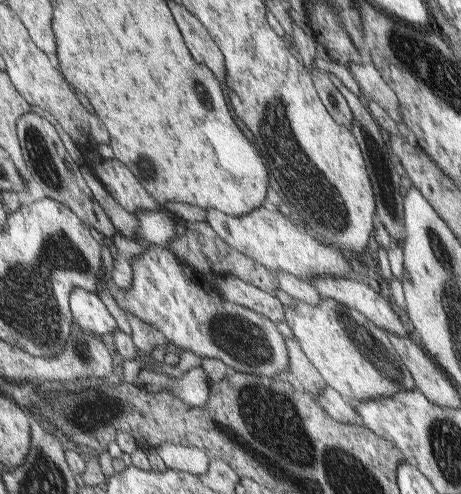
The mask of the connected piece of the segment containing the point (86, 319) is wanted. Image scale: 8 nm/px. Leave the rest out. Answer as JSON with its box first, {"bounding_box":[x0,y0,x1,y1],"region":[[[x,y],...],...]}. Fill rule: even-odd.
{"bounding_box":[71,288,116,337],"region":[[[79,288],[71,298],[76,324],[97,337],[114,334],[116,320],[95,292]]]}

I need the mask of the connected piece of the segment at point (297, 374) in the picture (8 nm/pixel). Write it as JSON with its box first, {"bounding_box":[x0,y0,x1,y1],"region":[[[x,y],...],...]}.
{"bounding_box":[285,337,327,395],"region":[[[286,337],[285,341],[287,342],[287,355],[291,357],[290,362],[288,362],[288,374],[294,376],[310,395],[320,394],[327,386],[324,378],[308,360],[306,354],[302,352],[300,343],[296,342],[296,338]]]}

